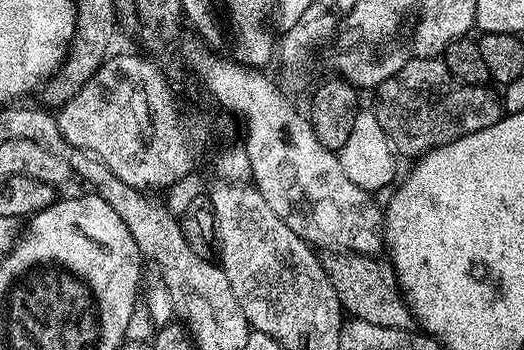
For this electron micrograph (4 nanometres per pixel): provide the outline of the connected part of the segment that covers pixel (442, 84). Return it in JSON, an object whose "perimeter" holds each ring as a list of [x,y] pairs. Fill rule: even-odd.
{"perimeter":[[[427,57],[409,63],[379,85],[375,117],[400,156],[418,159],[442,145],[495,126],[504,114],[502,99],[490,87],[471,86],[458,81],[444,59]]]}

